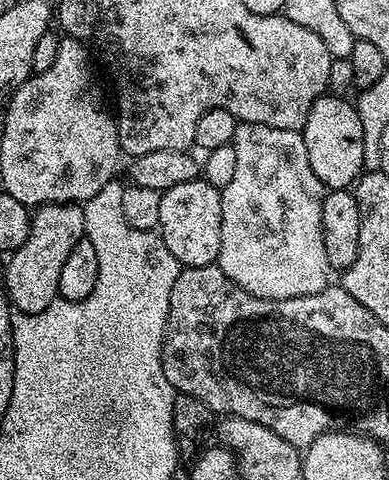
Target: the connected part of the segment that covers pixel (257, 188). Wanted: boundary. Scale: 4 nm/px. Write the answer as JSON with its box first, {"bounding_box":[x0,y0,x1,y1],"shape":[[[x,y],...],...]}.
{"bounding_box":[217,124,329,298],"shape":[[[241,124],[233,143],[237,168],[233,181],[221,191],[221,248],[217,264],[245,292],[262,298],[300,298],[329,285],[325,236],[321,232],[321,204],[325,188],[309,165],[302,133],[268,126]]]}

